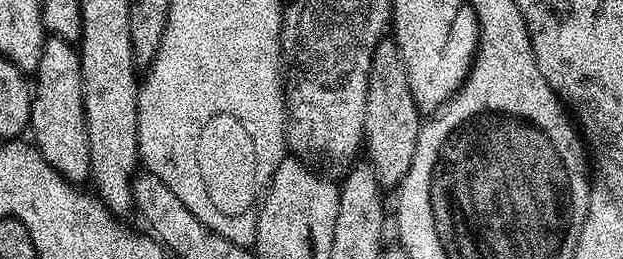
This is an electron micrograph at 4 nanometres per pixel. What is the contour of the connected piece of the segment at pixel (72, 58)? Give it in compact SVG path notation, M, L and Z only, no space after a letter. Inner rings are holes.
M49 36L43 46L43 58L39 58L39 66L35 73L35 83L31 88L33 101L29 115L28 131L33 132L31 137L42 158L70 184L81 186L84 180L90 179L89 163L91 150L89 149L89 135L85 125L85 103L83 102L83 78L81 76L81 53L74 45L68 44L58 36Z

